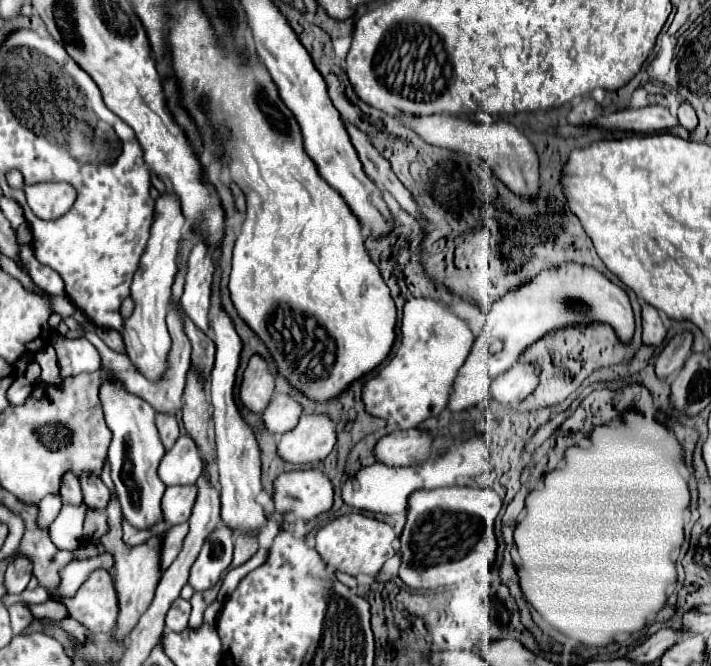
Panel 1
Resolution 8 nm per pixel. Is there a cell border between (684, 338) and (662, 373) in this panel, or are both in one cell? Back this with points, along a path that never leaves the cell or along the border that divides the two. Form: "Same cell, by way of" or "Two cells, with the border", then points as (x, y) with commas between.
Same cell, by way of (676, 358)

